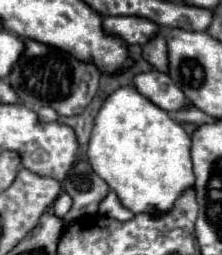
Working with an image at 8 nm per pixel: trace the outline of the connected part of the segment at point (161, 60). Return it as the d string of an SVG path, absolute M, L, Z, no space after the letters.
M157 35L143 45L143 57L161 73L167 73L167 47L163 35Z

